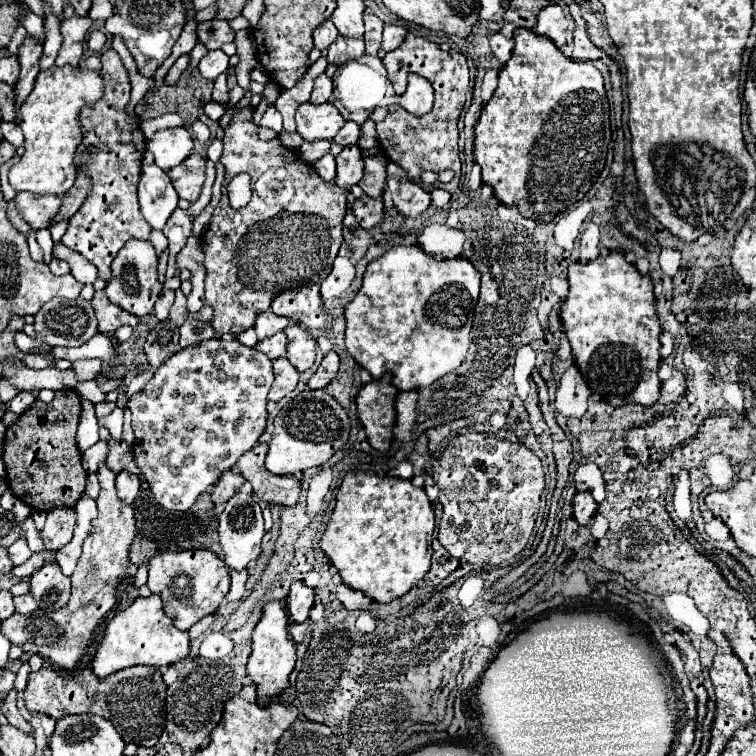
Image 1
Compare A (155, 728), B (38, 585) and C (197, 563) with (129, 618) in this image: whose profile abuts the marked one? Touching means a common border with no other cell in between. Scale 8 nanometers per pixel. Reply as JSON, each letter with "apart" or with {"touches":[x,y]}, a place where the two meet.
{"A":{"touches":[121,669]},"B":"apart","C":{"touches":[167,614]}}

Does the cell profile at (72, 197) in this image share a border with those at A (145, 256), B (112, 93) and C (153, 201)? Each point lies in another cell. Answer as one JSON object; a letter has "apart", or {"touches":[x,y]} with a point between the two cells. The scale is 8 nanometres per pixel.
{"A":"apart","B":{"touches":[86,195]},"C":"apart"}

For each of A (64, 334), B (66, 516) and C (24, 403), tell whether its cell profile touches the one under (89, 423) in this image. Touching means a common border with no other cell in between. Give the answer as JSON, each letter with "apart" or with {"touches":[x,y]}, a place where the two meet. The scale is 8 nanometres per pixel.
{"A":"apart","B":"apart","C":"apart"}

